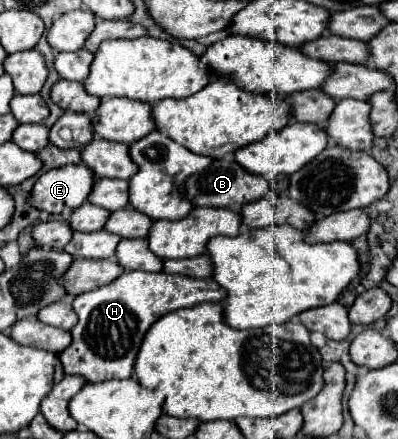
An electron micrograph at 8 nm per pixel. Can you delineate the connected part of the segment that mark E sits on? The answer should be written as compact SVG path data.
M68 164L64 168L52 168L34 184L28 204L48 214L70 214L86 202L88 190L94 186L94 174L84 170L84 164Z

